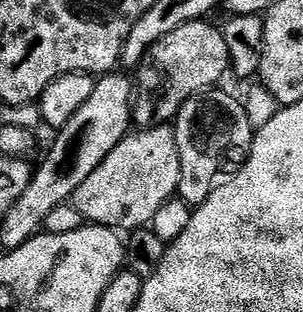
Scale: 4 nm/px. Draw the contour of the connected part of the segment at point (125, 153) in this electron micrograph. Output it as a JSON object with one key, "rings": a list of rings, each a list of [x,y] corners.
{"rings":[[[167,124],[143,128],[128,133],[121,144],[97,164],[89,180],[85,180],[71,197],[70,205],[81,212],[84,223],[107,226],[116,232],[134,232],[150,227],[153,216],[157,216],[157,208],[176,197],[180,172],[174,129]]]}

